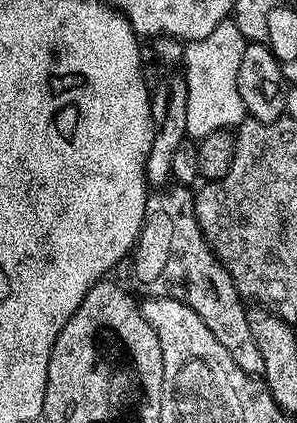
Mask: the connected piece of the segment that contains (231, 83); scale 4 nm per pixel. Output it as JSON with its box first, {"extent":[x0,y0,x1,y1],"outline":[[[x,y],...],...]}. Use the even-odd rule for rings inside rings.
{"extent":[181,17,247,141],"outline":[[[231,17],[224,19],[221,25],[217,25],[217,29],[213,29],[213,33],[209,33],[209,37],[192,39],[186,44],[181,71],[187,80],[185,121],[187,122],[187,134],[192,140],[198,141],[209,133],[238,128],[239,124],[243,122],[247,110],[241,101],[241,93],[237,93],[237,69],[241,65],[241,53],[245,53],[247,44],[241,31],[237,29],[234,18]]]}

